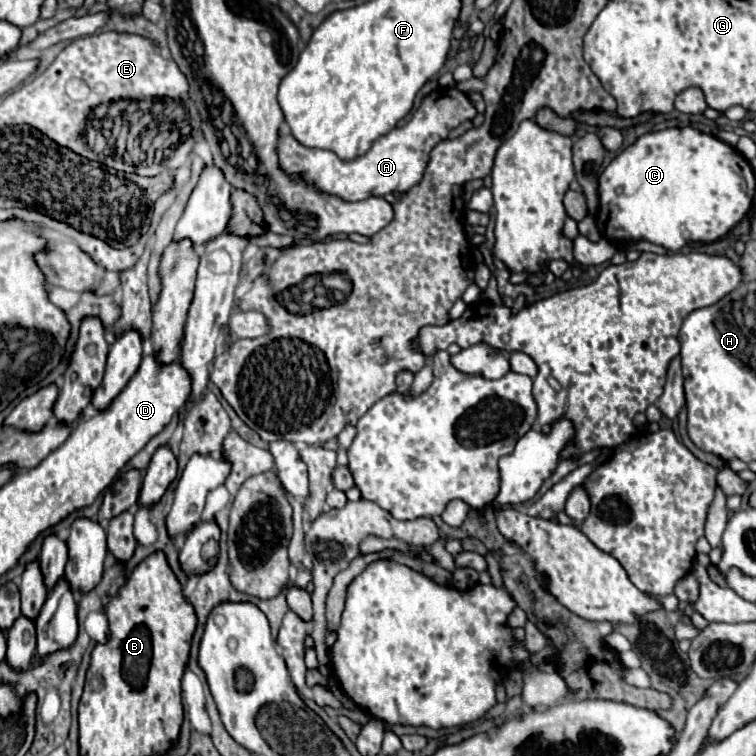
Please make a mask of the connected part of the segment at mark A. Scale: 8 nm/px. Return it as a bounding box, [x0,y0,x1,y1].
[278,88,476,202]

